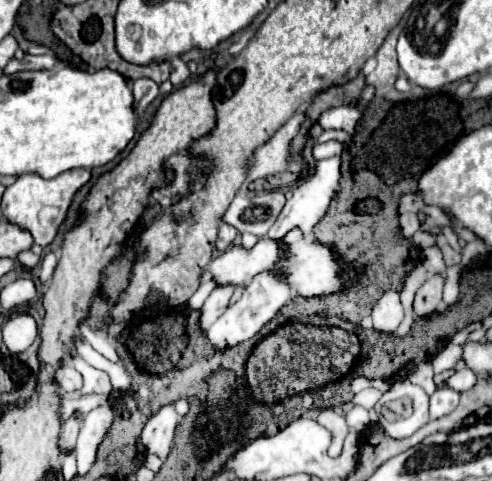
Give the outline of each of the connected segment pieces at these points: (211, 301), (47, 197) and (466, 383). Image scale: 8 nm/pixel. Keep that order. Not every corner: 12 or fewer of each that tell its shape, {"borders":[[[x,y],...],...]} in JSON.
{"borders":[[[235,284],[219,286],[201,308],[203,328],[225,312]],[[85,168],[45,180],[23,174],[3,194],[3,214],[51,246]],[[469,370],[455,372],[447,378],[453,390],[469,390],[473,374]]]}

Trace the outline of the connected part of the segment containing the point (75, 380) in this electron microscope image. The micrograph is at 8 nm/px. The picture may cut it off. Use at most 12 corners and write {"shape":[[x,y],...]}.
{"shape":[[71,366],[57,370],[57,384],[67,396],[83,390],[81,374]]}

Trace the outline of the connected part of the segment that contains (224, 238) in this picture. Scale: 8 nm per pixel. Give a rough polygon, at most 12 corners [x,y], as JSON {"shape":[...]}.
{"shape":[[219,226],[215,248],[225,252],[233,246],[237,230]]}

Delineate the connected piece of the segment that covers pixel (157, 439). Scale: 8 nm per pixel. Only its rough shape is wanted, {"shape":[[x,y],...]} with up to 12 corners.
{"shape":[[161,406],[143,428],[143,446],[165,460],[179,414]]}

